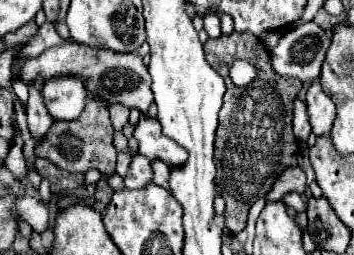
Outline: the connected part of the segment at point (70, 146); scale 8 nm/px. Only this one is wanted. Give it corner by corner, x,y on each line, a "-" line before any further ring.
88,99
78,121
52,125
52,131
48,131
44,143
36,147
36,157
44,157
70,173
86,173
88,169
98,169
104,177
112,177
116,173
116,149
112,145
112,135
114,129
110,123
108,107
104,107
104,103
96,103
96,99

